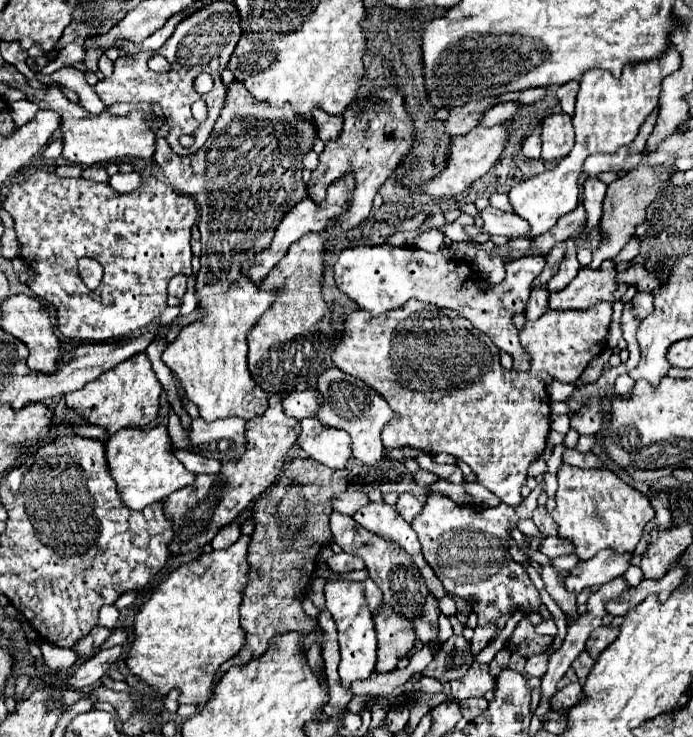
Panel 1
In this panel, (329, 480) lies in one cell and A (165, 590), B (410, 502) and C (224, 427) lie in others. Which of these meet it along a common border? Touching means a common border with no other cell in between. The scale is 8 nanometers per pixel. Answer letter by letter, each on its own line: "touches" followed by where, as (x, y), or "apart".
A: touches (241, 602)
B: apart
C: apart

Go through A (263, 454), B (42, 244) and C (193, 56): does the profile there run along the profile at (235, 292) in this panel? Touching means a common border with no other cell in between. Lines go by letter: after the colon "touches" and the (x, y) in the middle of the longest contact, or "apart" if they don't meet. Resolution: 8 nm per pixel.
A: touches (262, 413)
B: touches (182, 194)
C: touches (208, 135)

